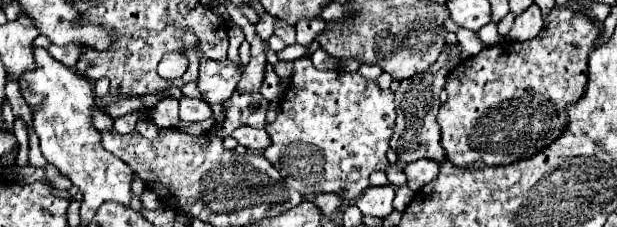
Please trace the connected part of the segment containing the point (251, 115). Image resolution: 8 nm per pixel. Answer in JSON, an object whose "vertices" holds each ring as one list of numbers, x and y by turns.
{"vertices":[[234,93,224,103,226,117,222,129,220,131,212,129,212,133,218,137,228,137,230,131,242,125,252,125,262,129,266,125,266,109,268,101,260,93]]}

